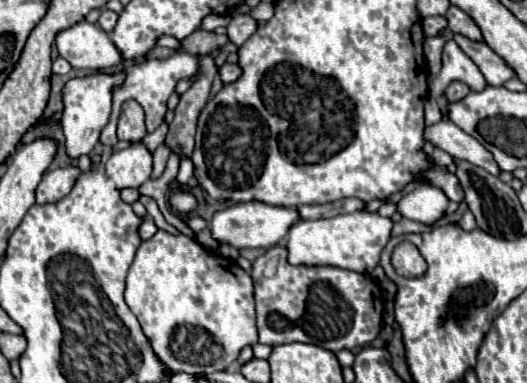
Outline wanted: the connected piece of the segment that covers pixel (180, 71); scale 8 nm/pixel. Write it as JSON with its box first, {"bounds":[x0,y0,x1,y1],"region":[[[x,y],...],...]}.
{"bounds":[100,52,198,146],"region":[[[176,52],[170,58],[148,58],[148,60],[140,62],[140,64],[138,62],[136,64],[128,64],[124,68],[124,72],[126,72],[124,82],[118,88],[114,88],[114,92],[112,92],[112,114],[110,114],[110,120],[100,132],[100,142],[108,144],[108,146],[114,146],[118,142],[118,138],[116,138],[116,122],[118,122],[118,114],[120,114],[122,102],[126,102],[130,98],[140,102],[144,112],[146,112],[146,130],[154,132],[164,122],[162,118],[166,114],[166,100],[174,92],[176,82],[182,80],[182,78],[192,78],[198,72],[198,60],[194,56],[190,56],[190,54]]]}

